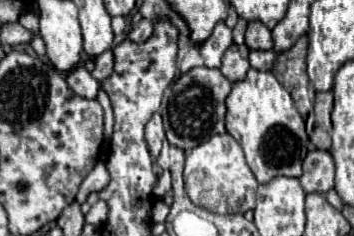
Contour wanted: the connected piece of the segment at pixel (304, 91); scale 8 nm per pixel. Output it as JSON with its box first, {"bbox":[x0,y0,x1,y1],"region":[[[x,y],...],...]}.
{"bbox":[271,35,313,119],"region":[[[303,35],[291,49],[277,53],[275,65],[271,69],[273,75],[279,79],[279,83],[291,93],[303,119],[313,111],[313,97],[309,95],[305,55],[307,55],[307,37]]]}

